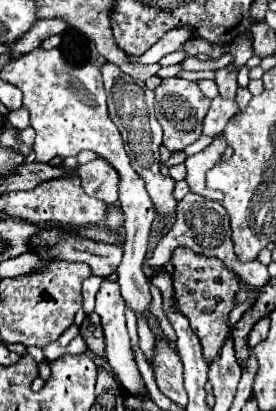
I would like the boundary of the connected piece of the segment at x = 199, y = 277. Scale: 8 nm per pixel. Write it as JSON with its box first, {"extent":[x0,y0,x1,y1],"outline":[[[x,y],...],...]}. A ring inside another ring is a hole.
{"extent":[172,248,240,364],"outline":[[[176,248],[176,252],[172,252],[172,264],[176,308],[180,308],[184,316],[188,316],[190,328],[200,338],[204,360],[212,364],[212,360],[220,356],[224,340],[230,336],[228,316],[230,310],[236,306],[236,288],[240,288],[240,278],[230,272],[230,268],[226,268],[220,260],[194,254],[190,248]]]}

